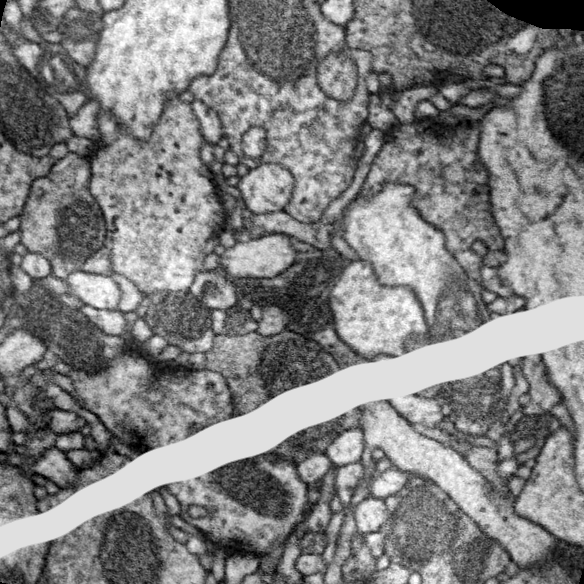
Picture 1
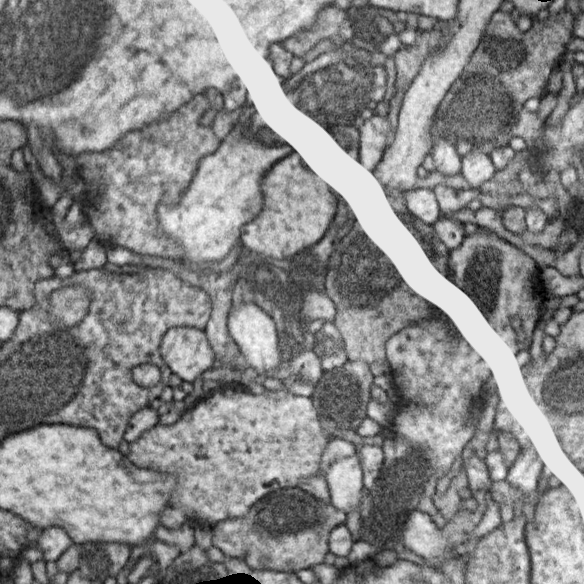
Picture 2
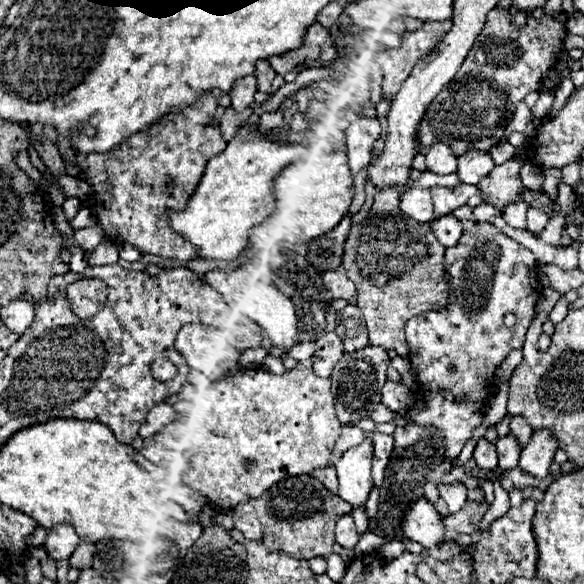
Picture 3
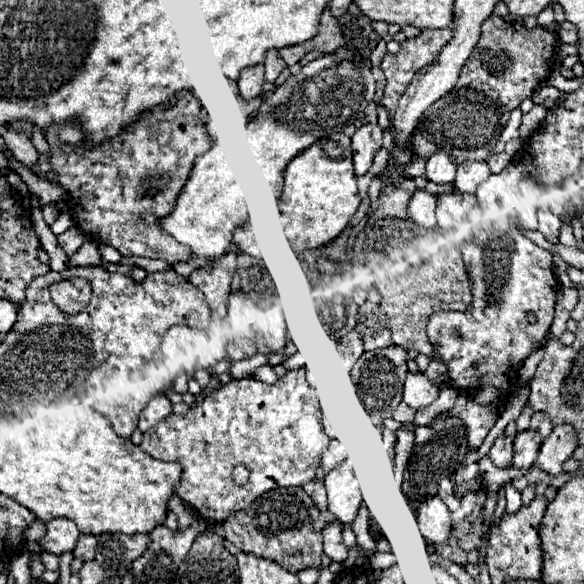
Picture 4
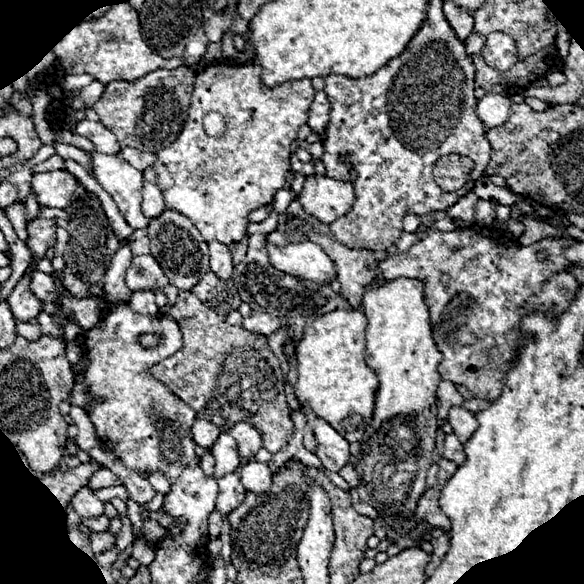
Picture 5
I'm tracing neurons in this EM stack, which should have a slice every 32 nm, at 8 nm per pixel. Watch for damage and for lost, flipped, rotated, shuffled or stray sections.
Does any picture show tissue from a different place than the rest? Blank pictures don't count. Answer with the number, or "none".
none

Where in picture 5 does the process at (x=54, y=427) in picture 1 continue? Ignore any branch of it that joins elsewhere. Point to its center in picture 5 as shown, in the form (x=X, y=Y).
(x=41, y=285)

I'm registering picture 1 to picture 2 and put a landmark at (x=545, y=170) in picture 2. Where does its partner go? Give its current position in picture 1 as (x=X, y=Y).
(x=351, y=583)

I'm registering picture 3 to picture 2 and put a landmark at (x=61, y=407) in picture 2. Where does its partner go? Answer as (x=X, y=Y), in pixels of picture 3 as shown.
(x=76, y=402)

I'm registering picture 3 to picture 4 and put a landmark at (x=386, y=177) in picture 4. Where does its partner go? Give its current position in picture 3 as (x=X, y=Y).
(x=383, y=173)

